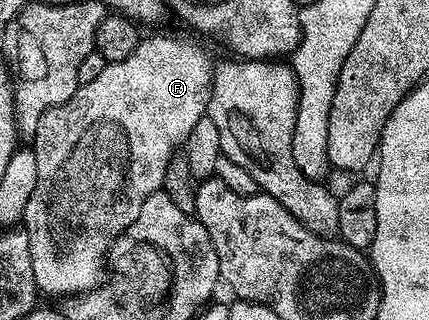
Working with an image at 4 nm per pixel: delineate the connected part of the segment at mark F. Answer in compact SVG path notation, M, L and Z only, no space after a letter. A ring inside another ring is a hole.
M151 35L140 38L137 49L125 57L125 61L108 63L105 69L94 81L80 83L79 88L73 93L69 101L57 105L53 109L46 111L37 121L33 148L37 159L37 185L29 197L28 205L23 210L22 222L25 224L25 230L29 237L29 253L33 257L33 277L35 286L40 292L47 295L73 295L79 297L84 293L90 293L104 282L103 267L108 266L111 247L117 240L123 236L137 221L141 213L141 207L152 193L160 190L165 181L166 170L171 160L176 158L175 151L186 144L194 126L206 116L207 102L211 100L211 85L215 82L215 67L211 59L207 56L207 51L195 39L186 39L183 35Z

